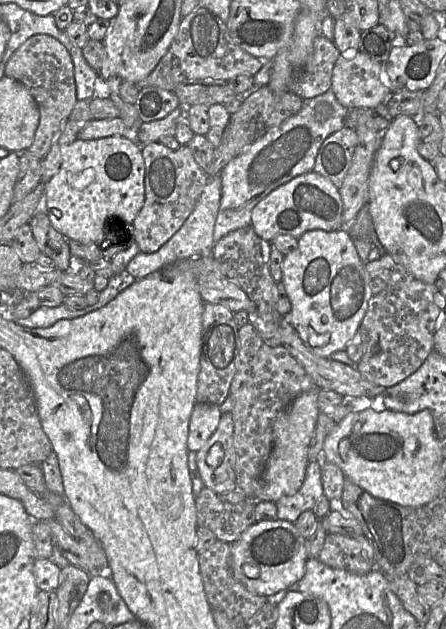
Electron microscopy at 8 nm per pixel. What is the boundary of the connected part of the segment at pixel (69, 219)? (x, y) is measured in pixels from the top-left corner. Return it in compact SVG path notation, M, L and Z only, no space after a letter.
M122 136L96 140L77 139L63 151L58 172L44 184L47 215L52 226L66 239L94 243L100 247L108 229L117 224L132 225L145 200L145 163L141 145Z

